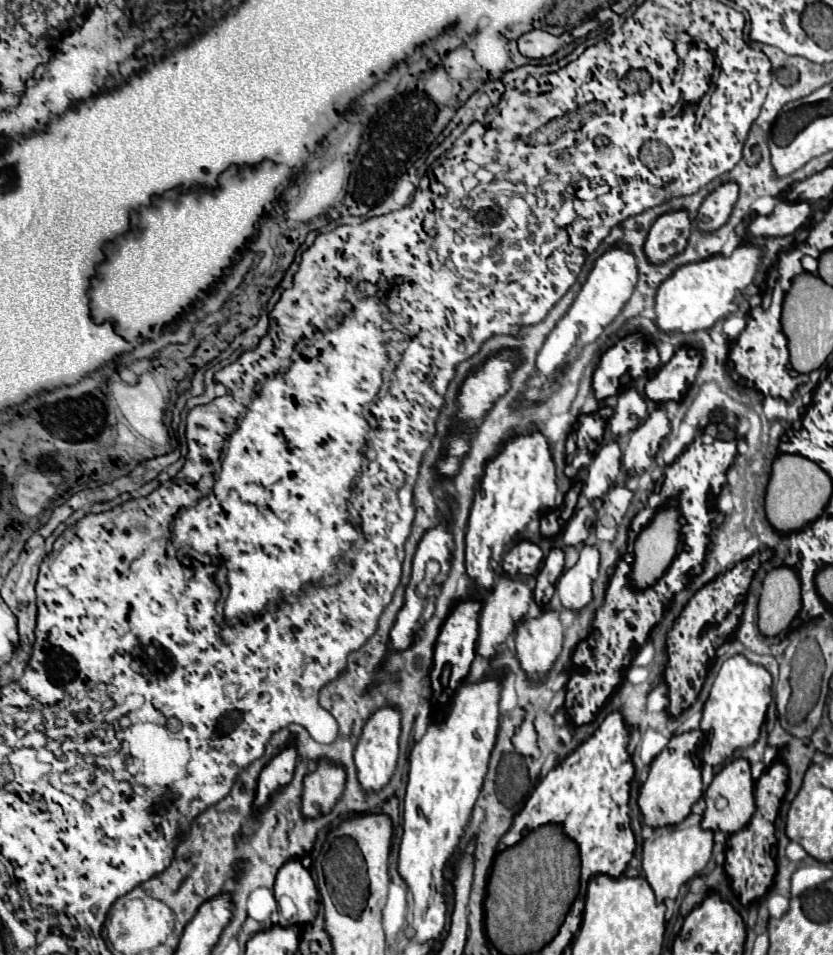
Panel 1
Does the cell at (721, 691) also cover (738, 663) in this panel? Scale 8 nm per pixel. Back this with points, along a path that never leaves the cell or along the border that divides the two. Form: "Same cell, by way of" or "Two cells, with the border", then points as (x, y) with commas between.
Same cell, by way of (736, 679)

